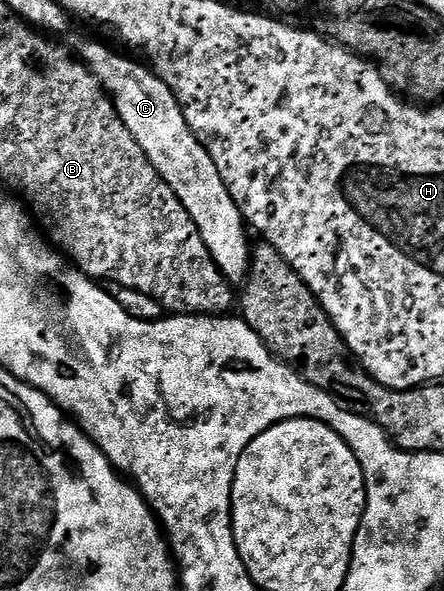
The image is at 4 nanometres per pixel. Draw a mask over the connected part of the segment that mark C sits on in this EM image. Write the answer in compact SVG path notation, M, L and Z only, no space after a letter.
M93 40L81 41L73 52L98 78L99 84L115 103L121 122L125 122L129 134L133 134L137 146L145 150L145 158L149 158L157 174L161 174L169 190L177 194L221 274L232 285L242 285L251 265L252 245L247 244L248 229L237 202L233 202L225 182L221 182L221 174L217 174L213 158L209 158L205 146L201 146L193 130L189 130L189 122L185 122L185 114L173 90L169 90L169 86L165 86L163 79L149 70L146 63L138 64L127 56L118 56Z

